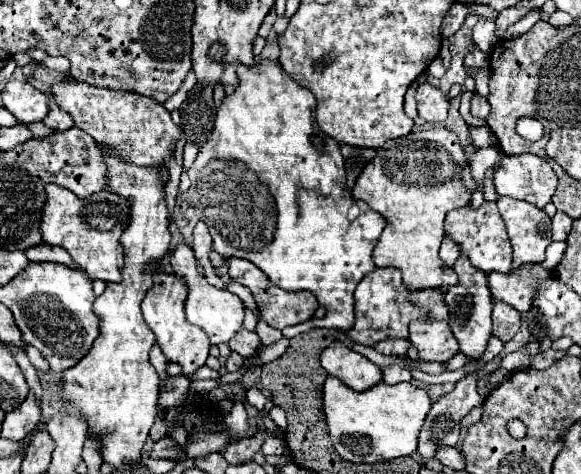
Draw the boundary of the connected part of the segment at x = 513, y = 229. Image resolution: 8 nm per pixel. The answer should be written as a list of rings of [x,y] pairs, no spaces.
[[[508,197],[498,199],[496,205],[514,247],[512,269],[526,263],[542,263],[546,259],[546,247],[552,243],[552,219],[542,209]]]

